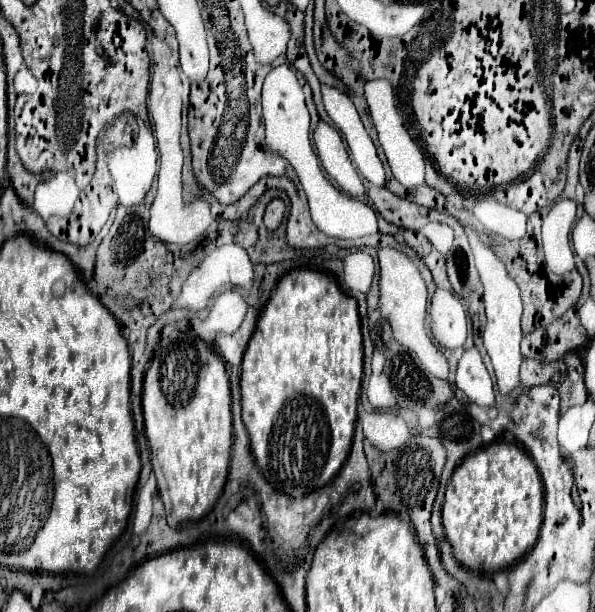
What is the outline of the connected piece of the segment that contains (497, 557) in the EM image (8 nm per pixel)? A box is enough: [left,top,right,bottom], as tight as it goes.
[442,442,544,572]

